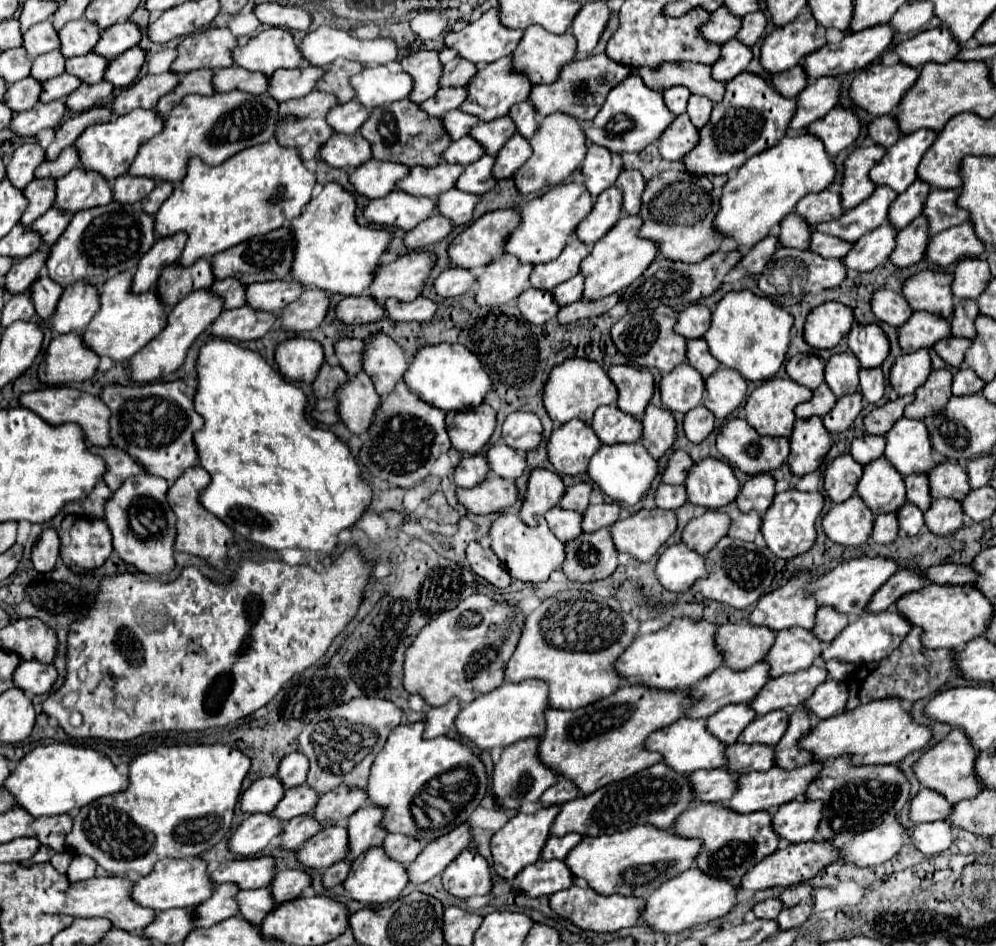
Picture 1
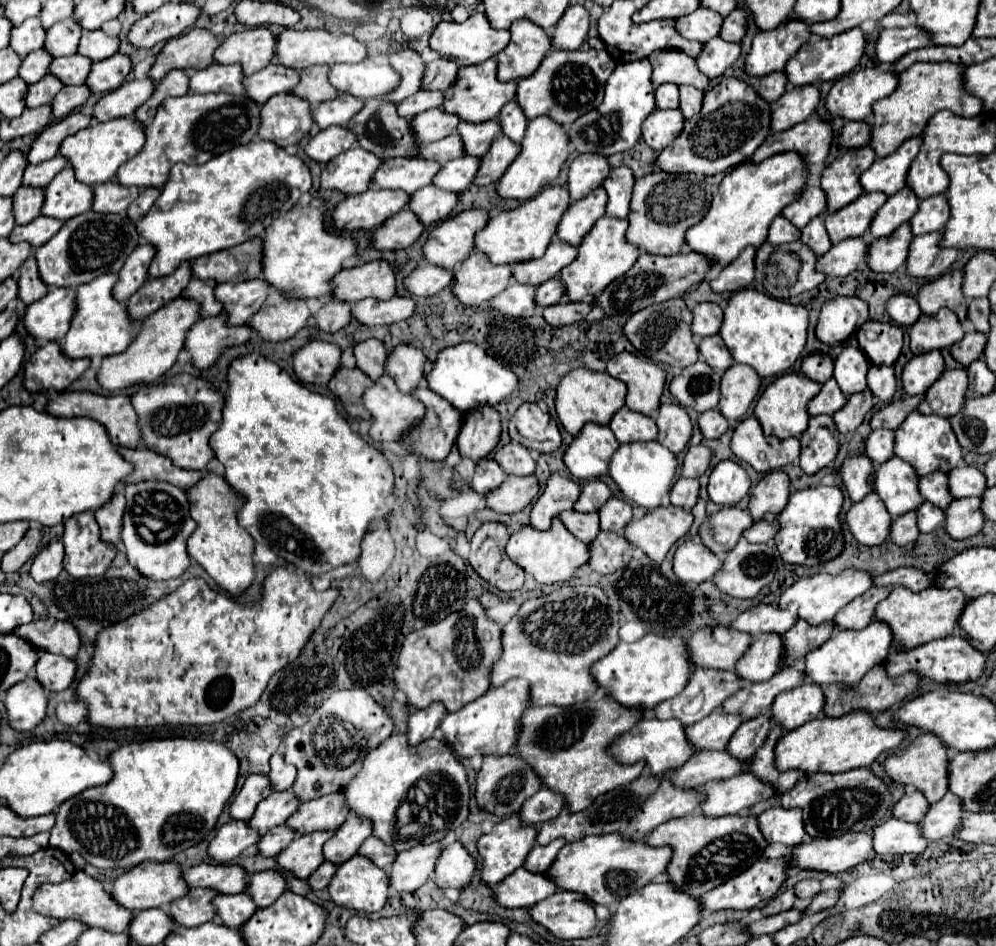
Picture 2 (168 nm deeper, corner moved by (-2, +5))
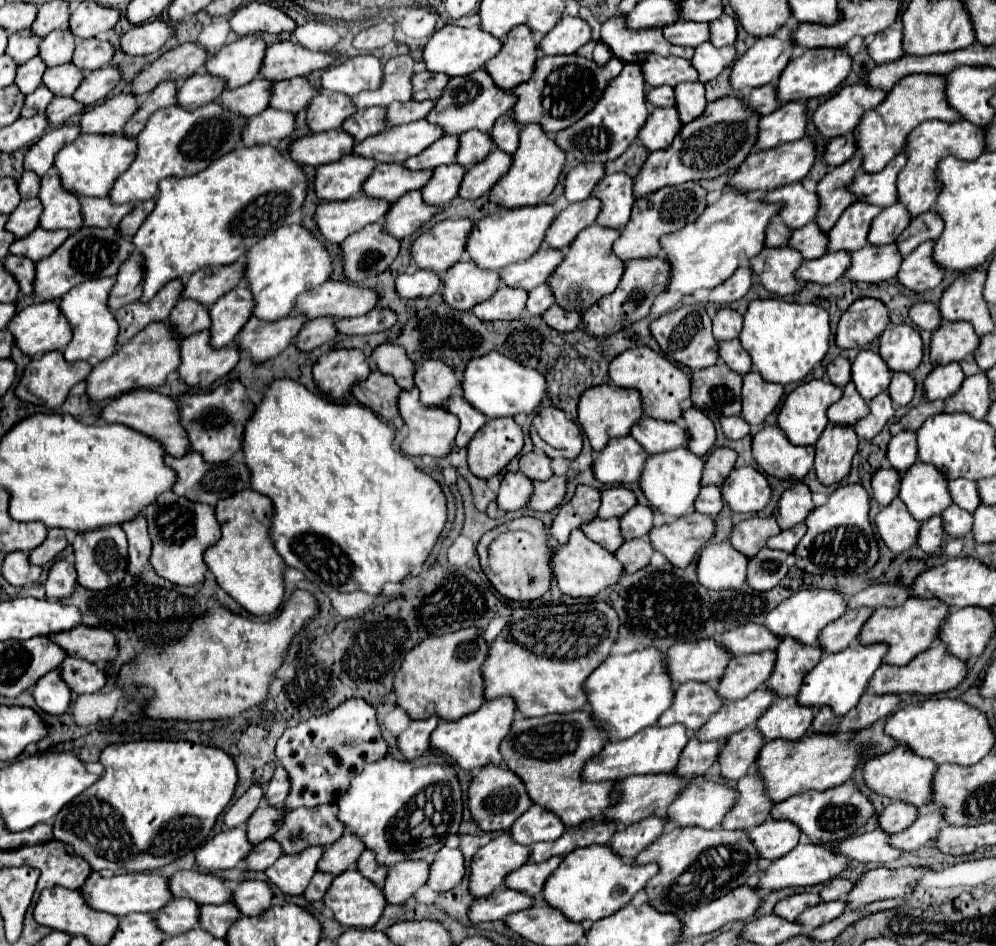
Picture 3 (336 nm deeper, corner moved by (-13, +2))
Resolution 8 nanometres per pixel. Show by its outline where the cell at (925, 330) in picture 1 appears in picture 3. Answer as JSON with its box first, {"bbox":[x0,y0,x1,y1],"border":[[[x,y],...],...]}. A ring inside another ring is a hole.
{"bbox":[931,322,979,362],"border":[[[943,322],[931,336],[931,362],[961,362],[979,348],[979,336],[969,322]]]}

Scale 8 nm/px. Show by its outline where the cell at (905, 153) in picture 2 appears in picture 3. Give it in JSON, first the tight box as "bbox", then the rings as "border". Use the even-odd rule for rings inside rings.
{"bbox":[847,152,907,208],"border":[[[901,152],[881,172],[867,174],[859,170],[857,176],[851,180],[851,184],[847,186],[847,190],[855,194],[859,202],[865,202],[865,204],[875,204],[881,208],[895,204],[895,180],[905,160],[907,158]]]}

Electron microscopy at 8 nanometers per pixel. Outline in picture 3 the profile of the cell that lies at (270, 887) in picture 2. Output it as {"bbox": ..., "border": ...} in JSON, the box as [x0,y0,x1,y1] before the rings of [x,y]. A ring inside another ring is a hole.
{"bbox":[231,880,271,916],"border":[[[247,880],[241,882],[231,896],[231,902],[237,906],[237,910],[243,916],[259,916],[271,906],[271,888],[267,882],[259,880]]]}

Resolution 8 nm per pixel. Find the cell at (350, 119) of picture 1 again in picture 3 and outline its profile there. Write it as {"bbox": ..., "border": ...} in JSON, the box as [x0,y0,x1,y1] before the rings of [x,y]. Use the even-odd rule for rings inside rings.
{"bbox":[307,92,355,132],"border":[[[319,92],[307,106],[307,126],[311,132],[327,132],[341,128],[343,120],[355,112],[349,96],[339,92]]]}

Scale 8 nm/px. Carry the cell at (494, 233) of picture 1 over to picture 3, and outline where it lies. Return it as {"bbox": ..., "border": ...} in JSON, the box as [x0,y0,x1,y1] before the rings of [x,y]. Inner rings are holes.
{"bbox":[411,218,473,274],"border":[[[459,218],[459,220],[443,220],[425,230],[411,246],[411,260],[417,268],[431,270],[435,274],[447,272],[461,254],[465,252],[467,236],[473,228],[473,222]]]}

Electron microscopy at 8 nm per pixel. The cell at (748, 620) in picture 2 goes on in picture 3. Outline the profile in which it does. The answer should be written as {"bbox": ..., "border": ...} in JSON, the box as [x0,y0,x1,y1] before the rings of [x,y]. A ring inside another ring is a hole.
{"bbox":[719,622,781,656],"border":[[[749,622],[729,632],[723,632],[719,646],[723,646],[723,650],[727,650],[733,656],[743,656],[743,654],[755,654],[763,650],[775,650],[779,642],[781,640],[775,640],[775,636],[767,632],[767,628]]]}

